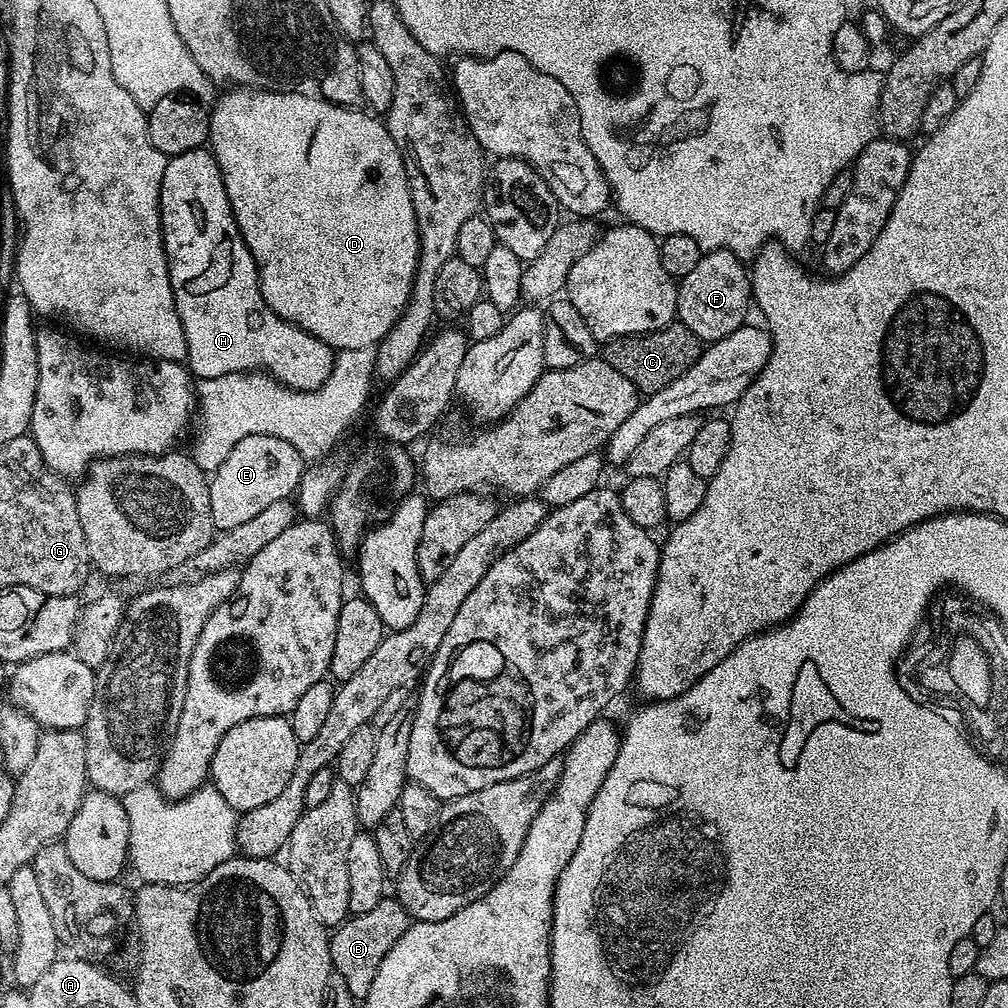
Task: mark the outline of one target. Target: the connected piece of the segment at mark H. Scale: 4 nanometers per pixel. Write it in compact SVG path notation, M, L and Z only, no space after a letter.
M207 147L186 150L186 154L169 159L166 174L162 174L160 229L170 270L170 286L174 290L178 318L186 334L187 363L193 377L209 380L235 372L263 370L285 388L295 388L298 392L314 392L324 385L332 373L334 349L286 322L274 314L270 306L266 306L260 293L256 263L236 225L218 162Z

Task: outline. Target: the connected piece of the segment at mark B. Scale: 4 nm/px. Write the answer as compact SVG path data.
M385 898L378 902L378 906L366 910L366 914L349 915L348 919L331 933L328 945L332 970L342 974L350 994L354 994L357 1002L364 1001L366 994L370 994L370 985L374 982L374 974L378 974L378 966L382 966L382 958L386 958L390 946L398 942L400 935L408 929L409 923L409 914L400 905L400 901Z

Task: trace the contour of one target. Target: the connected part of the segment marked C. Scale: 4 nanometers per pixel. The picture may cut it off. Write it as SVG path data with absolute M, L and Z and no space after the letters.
M673 322L660 328L657 332L646 332L642 336L625 336L619 340L609 340L603 345L602 359L622 378L630 378L637 393L647 394L662 390L662 386L670 386L674 378L686 374L690 366L702 351L702 341L689 328L679 322Z

